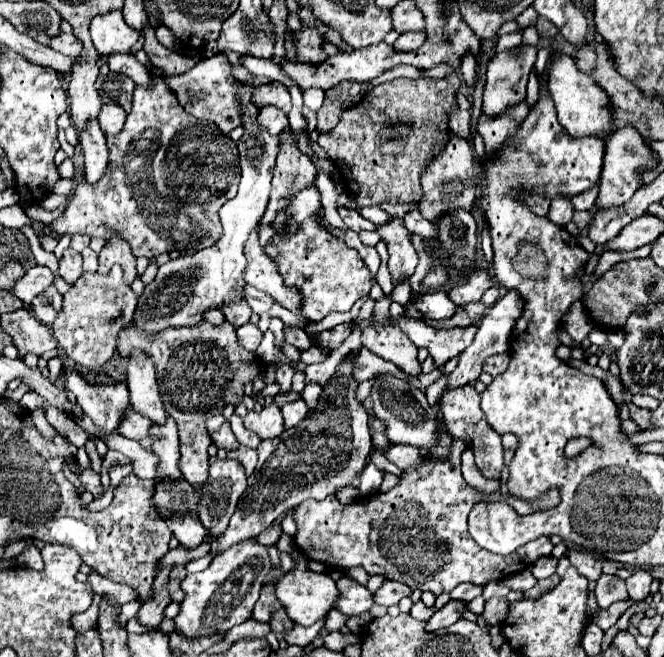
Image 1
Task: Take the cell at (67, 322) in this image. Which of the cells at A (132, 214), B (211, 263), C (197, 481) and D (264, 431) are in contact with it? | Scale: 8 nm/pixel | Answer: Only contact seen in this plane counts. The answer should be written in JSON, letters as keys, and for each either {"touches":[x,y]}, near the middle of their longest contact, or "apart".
{"A":"apart","B":{"touches":[136,308]},"C":{"touches":[118,332]},"D":"apart"}

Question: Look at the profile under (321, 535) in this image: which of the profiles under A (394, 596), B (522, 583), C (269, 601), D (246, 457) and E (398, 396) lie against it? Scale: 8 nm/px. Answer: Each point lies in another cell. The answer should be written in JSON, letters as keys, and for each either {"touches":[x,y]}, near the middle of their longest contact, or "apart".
{"A":{"touches":[400,583]},"B":{"touches":[515,573]},"C":"apart","D":"apart","E":{"touches":[445,455]}}

